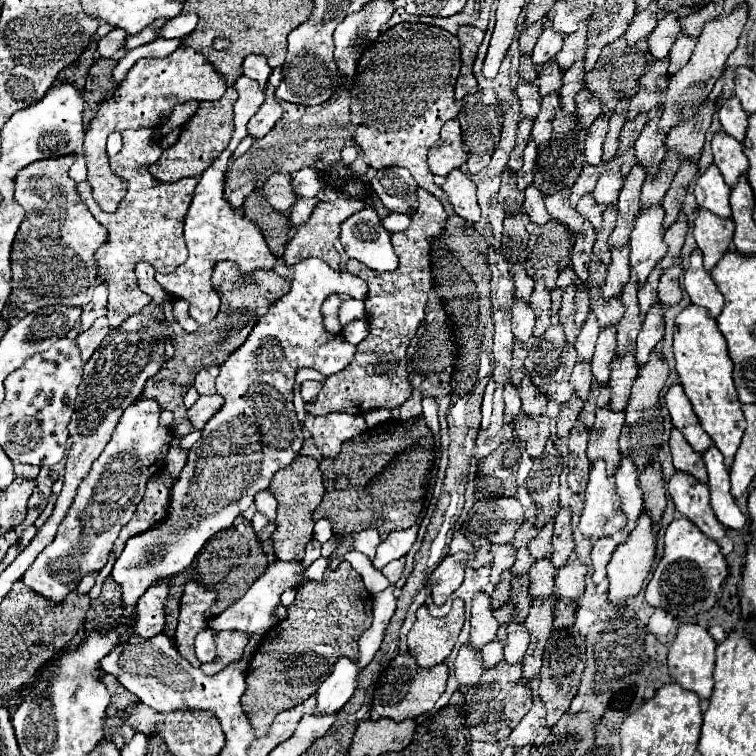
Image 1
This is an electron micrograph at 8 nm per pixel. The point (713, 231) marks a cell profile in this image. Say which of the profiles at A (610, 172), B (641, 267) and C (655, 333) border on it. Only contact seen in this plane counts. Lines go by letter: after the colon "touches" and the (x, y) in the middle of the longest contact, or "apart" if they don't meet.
A: apart
B: apart
C: apart

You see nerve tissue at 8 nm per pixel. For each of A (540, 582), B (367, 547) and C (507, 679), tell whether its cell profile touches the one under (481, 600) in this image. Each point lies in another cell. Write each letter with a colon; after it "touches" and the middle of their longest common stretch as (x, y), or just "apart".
A: apart
B: apart
C: apart

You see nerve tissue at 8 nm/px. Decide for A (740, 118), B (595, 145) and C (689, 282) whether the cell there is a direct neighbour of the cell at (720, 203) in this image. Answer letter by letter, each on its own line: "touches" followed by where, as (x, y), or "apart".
A: apart
B: apart
C: apart

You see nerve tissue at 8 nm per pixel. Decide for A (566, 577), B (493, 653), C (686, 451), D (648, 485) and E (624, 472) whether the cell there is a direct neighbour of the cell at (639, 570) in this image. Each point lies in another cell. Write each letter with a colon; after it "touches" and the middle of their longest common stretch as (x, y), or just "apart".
A: apart
B: apart
C: apart
D: touches (650, 518)
E: touches (632, 530)

